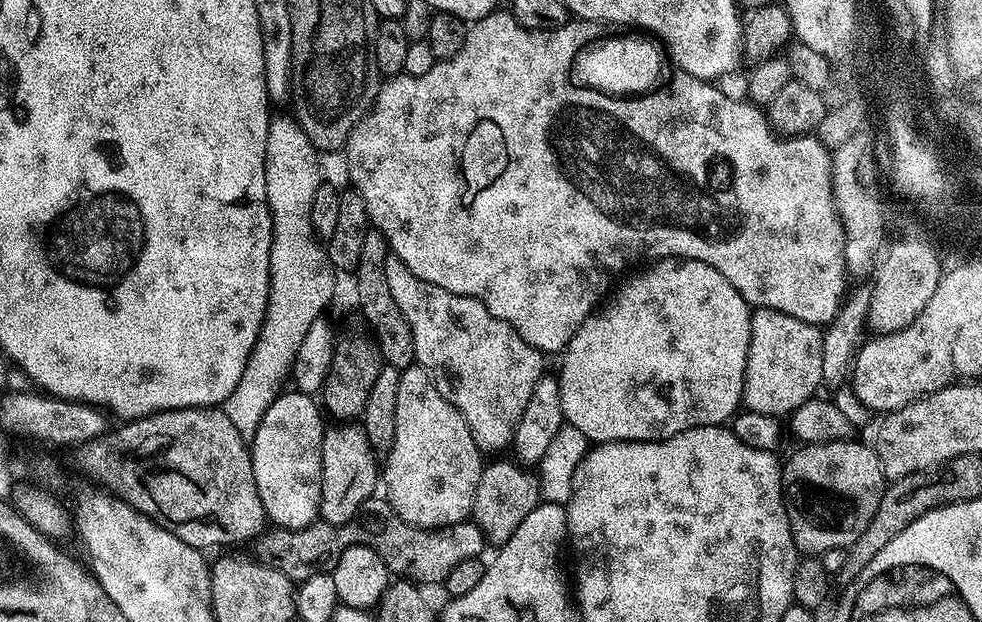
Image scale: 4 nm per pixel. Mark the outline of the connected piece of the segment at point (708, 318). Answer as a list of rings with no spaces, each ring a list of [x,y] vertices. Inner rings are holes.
[[[665,258],[651,265],[652,272],[640,272],[632,276],[620,289],[613,291],[589,314],[586,322],[578,326],[574,338],[570,338],[565,349],[562,372],[558,374],[560,393],[562,394],[564,419],[574,430],[582,430],[593,445],[616,444],[620,440],[665,440],[674,434],[682,434],[687,428],[698,426],[727,425],[737,412],[741,411],[744,399],[744,375],[750,350],[750,332],[752,330],[753,309],[744,301],[742,294],[730,286],[714,266],[701,260],[683,258]]]

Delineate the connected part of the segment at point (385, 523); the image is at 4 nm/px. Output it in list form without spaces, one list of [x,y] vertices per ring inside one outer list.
[[[373,498],[364,503],[362,511],[356,519],[349,520],[347,524],[325,524],[317,522],[308,524],[305,528],[276,528],[269,531],[266,536],[268,540],[268,556],[275,567],[279,568],[282,574],[286,574],[294,582],[303,582],[311,576],[331,573],[334,566],[338,566],[338,558],[342,558],[342,550],[346,550],[352,544],[368,544],[386,562],[389,573],[406,574],[407,579],[421,585],[436,584],[443,585],[444,579],[463,560],[474,560],[483,557],[486,535],[483,528],[475,522],[462,524],[451,524],[442,529],[416,528],[407,524],[394,509],[388,506],[387,499]]]

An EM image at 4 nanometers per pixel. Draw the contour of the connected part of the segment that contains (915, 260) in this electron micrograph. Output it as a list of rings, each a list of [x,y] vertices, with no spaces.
[[[900,238],[898,240],[888,253],[887,251],[883,253],[878,271],[875,273],[876,280],[874,279],[872,284],[868,323],[871,331],[876,334],[897,332],[910,326],[910,322],[914,322],[914,318],[924,309],[926,302],[934,298],[934,290],[938,290],[938,282],[942,275],[940,256],[936,253],[934,245],[927,244],[927,239]]]

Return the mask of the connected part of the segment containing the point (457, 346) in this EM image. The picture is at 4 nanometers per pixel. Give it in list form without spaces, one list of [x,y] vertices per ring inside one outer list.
[[[391,254],[386,258],[386,282],[394,302],[398,302],[398,310],[402,310],[402,314],[406,314],[406,322],[410,322],[416,363],[428,372],[442,398],[446,398],[459,410],[462,418],[466,418],[481,453],[503,453],[500,451],[511,445],[522,410],[526,410],[526,402],[530,402],[530,394],[534,394],[534,386],[538,386],[541,376],[545,375],[545,353],[530,346],[530,342],[526,342],[514,326],[502,322],[502,318],[494,318],[482,302],[469,296],[450,294],[450,290],[442,290],[442,286],[434,286],[434,282],[422,282],[422,278],[418,278],[418,274],[413,274],[410,266],[402,262],[402,258]]]

